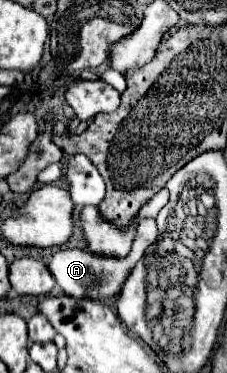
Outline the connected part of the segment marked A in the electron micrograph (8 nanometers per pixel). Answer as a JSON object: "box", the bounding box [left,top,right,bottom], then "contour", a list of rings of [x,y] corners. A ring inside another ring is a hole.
{"box":[48,218,158,302],"contour":[[[142,218],[140,228],[136,228],[136,238],[132,242],[132,250],[124,260],[92,256],[88,250],[58,250],[56,254],[52,254],[48,258],[48,268],[50,268],[52,276],[54,276],[54,280],[60,284],[62,292],[66,292],[66,294],[70,294],[74,298],[84,298],[84,296],[96,298],[96,300],[108,298],[108,302],[110,302],[110,300],[114,300],[116,292],[120,290],[120,284],[126,280],[132,266],[142,258],[146,248],[156,242],[156,238],[158,238],[156,220],[154,218]]]}

